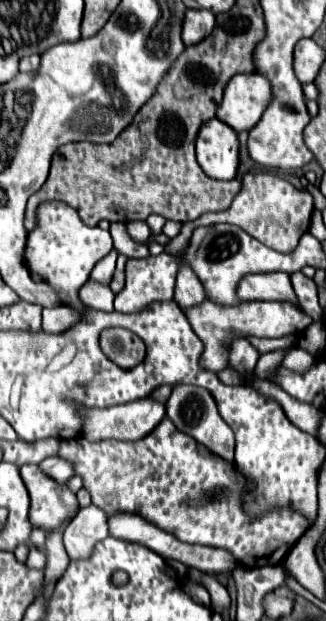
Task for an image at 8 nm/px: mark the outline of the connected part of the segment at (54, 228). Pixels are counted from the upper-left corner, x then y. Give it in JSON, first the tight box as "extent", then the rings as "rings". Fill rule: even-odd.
{"extent":[24,201,112,307],"rings":[[[62,201],[40,203],[36,217],[36,227],[28,231],[28,243],[24,249],[26,267],[40,275],[42,281],[56,287],[56,293],[66,307],[82,307],[82,301],[78,299],[78,285],[84,285],[94,269],[94,263],[112,251],[110,233],[102,231],[100,227],[84,225],[78,213],[74,213],[74,209]]]}

